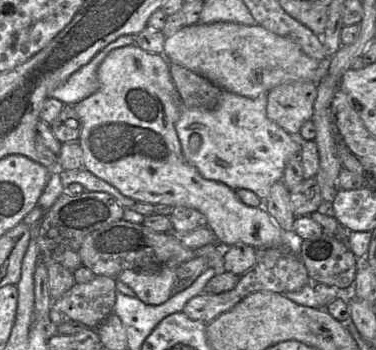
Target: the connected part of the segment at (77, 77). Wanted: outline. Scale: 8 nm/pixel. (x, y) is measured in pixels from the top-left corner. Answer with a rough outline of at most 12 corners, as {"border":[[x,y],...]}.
{"border":[[123,35],[74,72],[50,97],[75,105],[99,89],[97,70],[113,50],[135,43]]}

